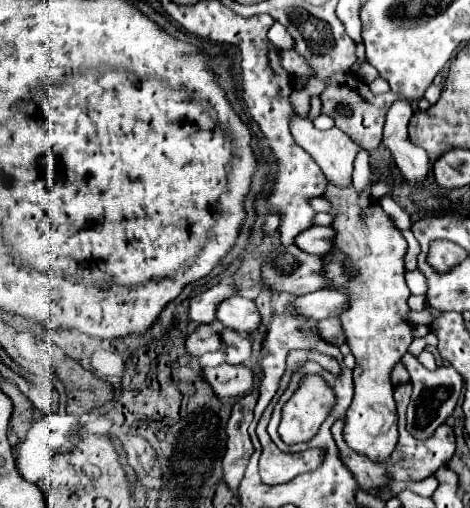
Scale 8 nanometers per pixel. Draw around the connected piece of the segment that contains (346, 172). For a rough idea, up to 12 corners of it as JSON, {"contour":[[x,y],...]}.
{"contour":[[291,116],[295,142],[329,182],[347,186],[361,150],[337,128]]}

